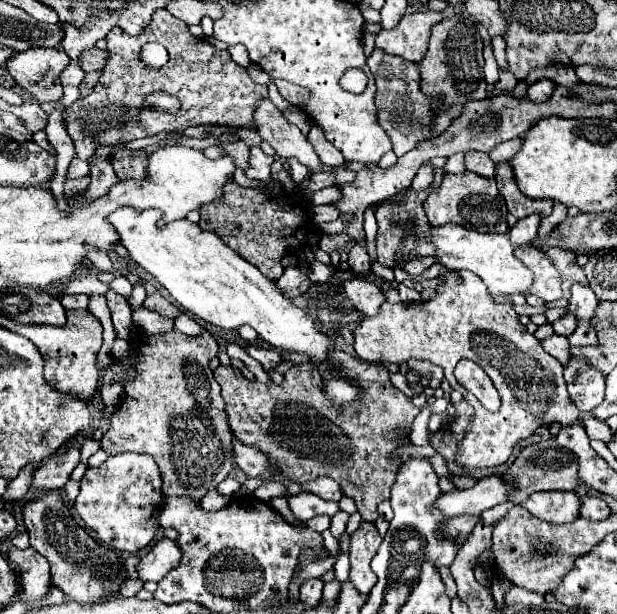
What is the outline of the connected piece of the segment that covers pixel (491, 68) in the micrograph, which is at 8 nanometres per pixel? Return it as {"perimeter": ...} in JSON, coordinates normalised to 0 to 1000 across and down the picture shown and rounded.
{"perimeter":[[[788,72],[784,75],[784,98],[788,98],[788,107],[784,107],[784,127],[791,137],[804,137],[807,134],[807,104],[801,98],[801,88],[797,88],[797,75]]]}

